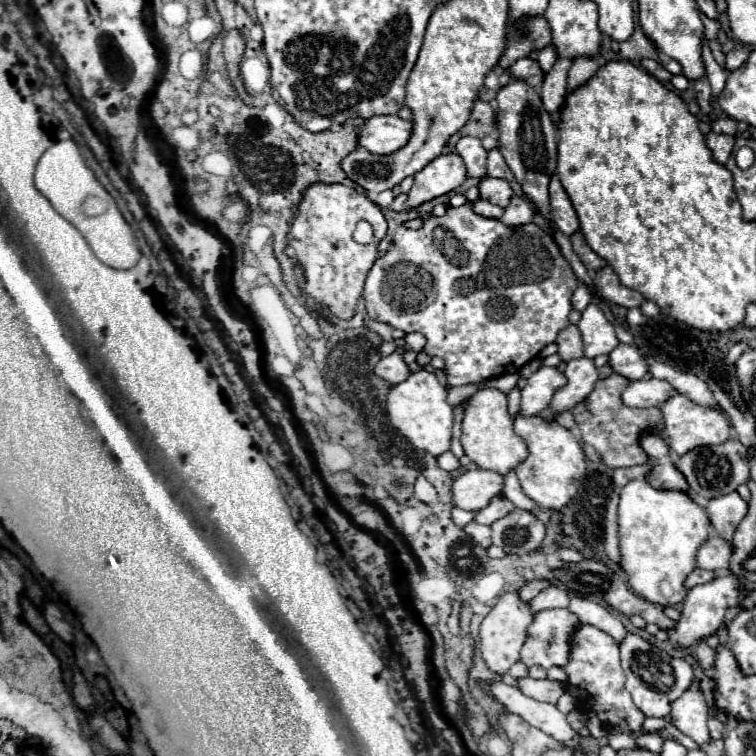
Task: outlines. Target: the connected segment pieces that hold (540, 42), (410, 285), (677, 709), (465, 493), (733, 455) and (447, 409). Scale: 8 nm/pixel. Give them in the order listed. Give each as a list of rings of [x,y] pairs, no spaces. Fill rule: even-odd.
[[[522,17],[516,23],[508,25],[508,45],[500,57],[500,67],[508,69],[522,57],[548,47],[552,43],[550,27],[544,17]]]
[[[468,201],[462,207],[450,207],[444,217],[428,217],[424,221],[424,227],[418,229],[418,231],[404,229],[394,239],[392,247],[382,257],[378,257],[374,261],[374,265],[372,265],[370,273],[368,273],[366,285],[364,285],[364,301],[366,301],[366,311],[368,311],[370,319],[388,323],[388,325],[392,325],[396,329],[402,329],[404,333],[410,333],[410,331],[422,333],[426,337],[424,351],[430,357],[442,357],[444,359],[444,363],[446,363],[446,377],[448,377],[450,385],[468,385],[468,383],[470,385],[478,385],[478,383],[490,379],[490,377],[500,377],[500,375],[506,375],[506,373],[520,373],[520,369],[526,363],[530,363],[534,357],[538,357],[538,353],[548,343],[554,343],[558,333],[566,325],[570,325],[570,321],[568,321],[568,313],[572,311],[570,297],[572,297],[576,287],[578,287],[578,279],[576,279],[574,271],[570,269],[568,261],[560,253],[560,247],[556,245],[556,241],[546,233],[546,229],[542,225],[526,223],[526,225],[520,225],[520,227],[508,227],[508,225],[504,225],[498,219],[488,219],[488,217],[476,215],[470,209],[470,201]],[[452,235],[456,237],[456,241],[462,247],[452,247]]]
[[[688,689],[682,697],[672,703],[670,721],[684,735],[692,737],[696,743],[704,745],[710,741],[708,735],[708,705],[702,691]]]
[[[472,469],[462,473],[452,483],[452,503],[458,509],[478,511],[502,491],[502,477],[494,471]]]
[[[728,439],[720,445],[696,447],[696,449],[688,451],[686,455],[678,457],[676,467],[684,473],[688,485],[690,485],[690,491],[704,501],[710,501],[714,497],[736,491],[736,487],[746,483],[750,477],[750,463],[748,463],[748,457],[744,455],[744,445],[738,439]]]
[[[420,369],[416,373],[410,373],[406,381],[392,385],[386,397],[386,411],[390,417],[390,423],[398,429],[402,437],[406,437],[416,449],[426,451],[434,457],[446,453],[450,449],[452,439],[452,407],[446,403],[446,389],[440,385],[434,373]]]

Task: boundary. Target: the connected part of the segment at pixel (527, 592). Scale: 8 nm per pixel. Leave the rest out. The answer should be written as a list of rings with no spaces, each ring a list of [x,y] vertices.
[[[530,581],[528,585],[524,585],[518,595],[522,597],[522,601],[530,601],[532,597],[536,597],[544,587],[548,587],[548,581]]]

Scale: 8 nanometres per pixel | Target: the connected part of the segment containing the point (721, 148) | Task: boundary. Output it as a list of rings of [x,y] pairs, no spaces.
[[[710,131],[706,135],[706,145],[708,145],[708,149],[712,151],[712,155],[714,155],[714,159],[718,163],[726,163],[726,159],[732,153],[732,147],[734,147],[734,137],[730,137],[730,135],[718,135],[718,133]]]

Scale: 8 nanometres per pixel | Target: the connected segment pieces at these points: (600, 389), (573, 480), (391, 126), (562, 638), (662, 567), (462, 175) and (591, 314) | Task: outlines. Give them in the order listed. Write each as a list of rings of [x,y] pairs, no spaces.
[[[612,373],[608,379],[602,379],[596,383],[594,391],[572,409],[572,415],[576,419],[576,425],[582,433],[582,439],[586,443],[592,443],[596,447],[596,453],[600,455],[602,463],[608,465],[610,469],[616,467],[630,467],[630,465],[640,465],[646,463],[648,457],[646,453],[640,449],[638,439],[644,431],[650,429],[660,429],[664,431],[662,425],[662,413],[658,407],[650,407],[650,409],[630,409],[626,405],[622,405],[620,395],[626,389],[628,379]]]
[[[540,415],[514,419],[514,431],[524,439],[528,447],[528,459],[516,467],[518,481],[524,493],[542,509],[560,511],[570,503],[580,487],[580,479],[586,473],[586,457],[578,439],[558,423],[548,423]]]
[[[376,115],[364,123],[358,143],[374,155],[390,155],[406,145],[410,133],[412,121],[400,119],[398,115]]]
[[[568,609],[540,611],[528,629],[528,637],[522,647],[520,659],[528,667],[532,665],[540,665],[544,669],[550,669],[554,665],[562,667],[568,661],[570,653],[568,637],[572,629],[578,625],[580,619]]]
[[[632,479],[620,491],[618,503],[618,537],[620,537],[620,553],[622,553],[622,569],[630,579],[630,587],[650,603],[658,603],[662,607],[676,605],[686,597],[686,589],[682,581],[690,571],[696,569],[696,551],[708,539],[710,519],[688,493],[682,491],[656,491],[644,479]]]
[[[456,153],[438,155],[422,171],[414,175],[414,185],[408,193],[404,207],[412,209],[430,199],[446,195],[452,189],[460,187],[464,179],[466,179],[466,165],[460,155]]]
[[[590,303],[578,321],[578,329],[584,339],[584,355],[594,359],[598,355],[608,355],[620,341],[612,323],[606,319],[602,309]]]

